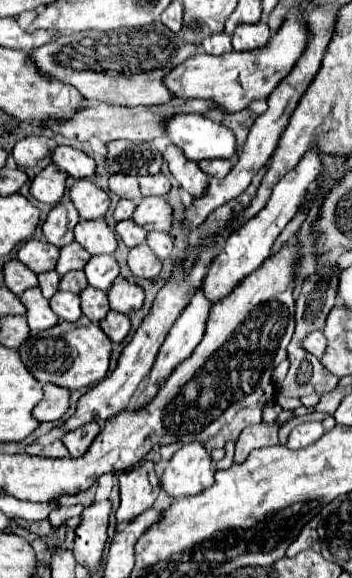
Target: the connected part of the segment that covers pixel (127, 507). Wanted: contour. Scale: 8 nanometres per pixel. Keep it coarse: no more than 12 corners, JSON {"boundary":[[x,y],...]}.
{"boundary":[[155,462],[123,472],[117,522],[151,508],[161,492]]}

